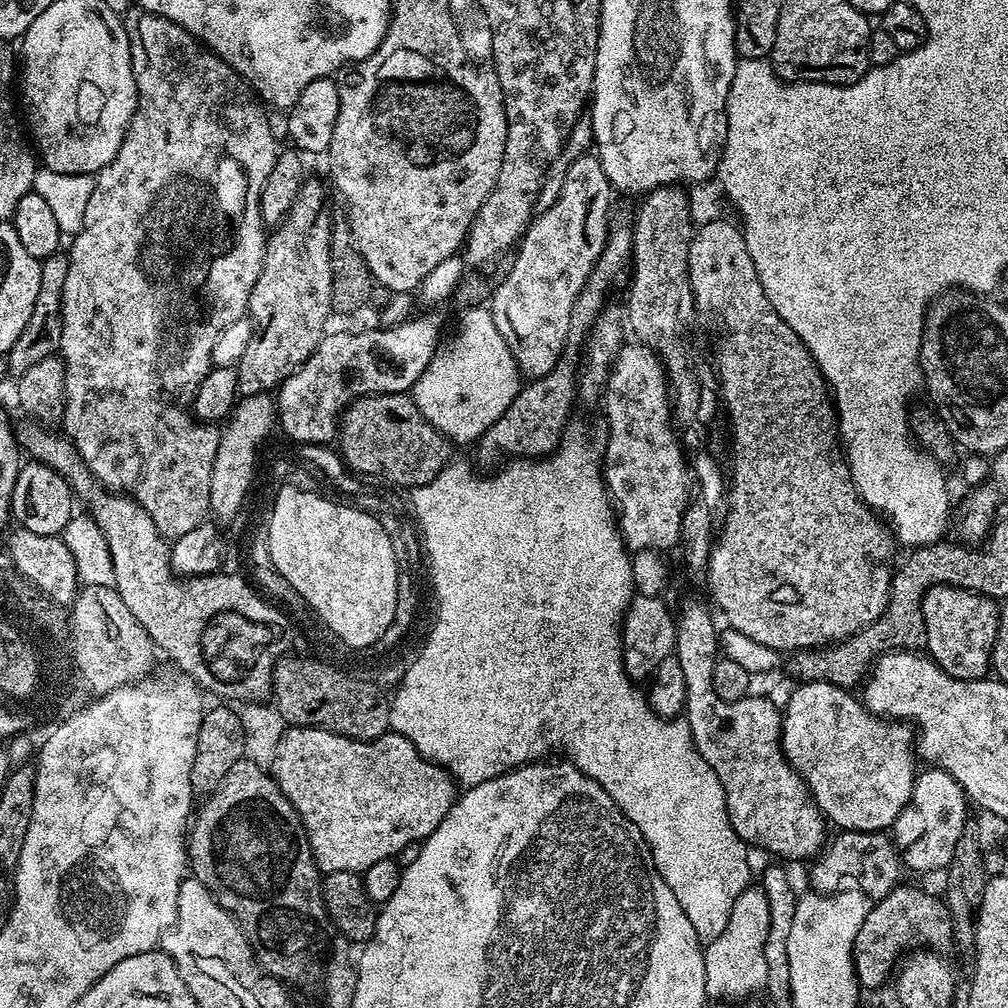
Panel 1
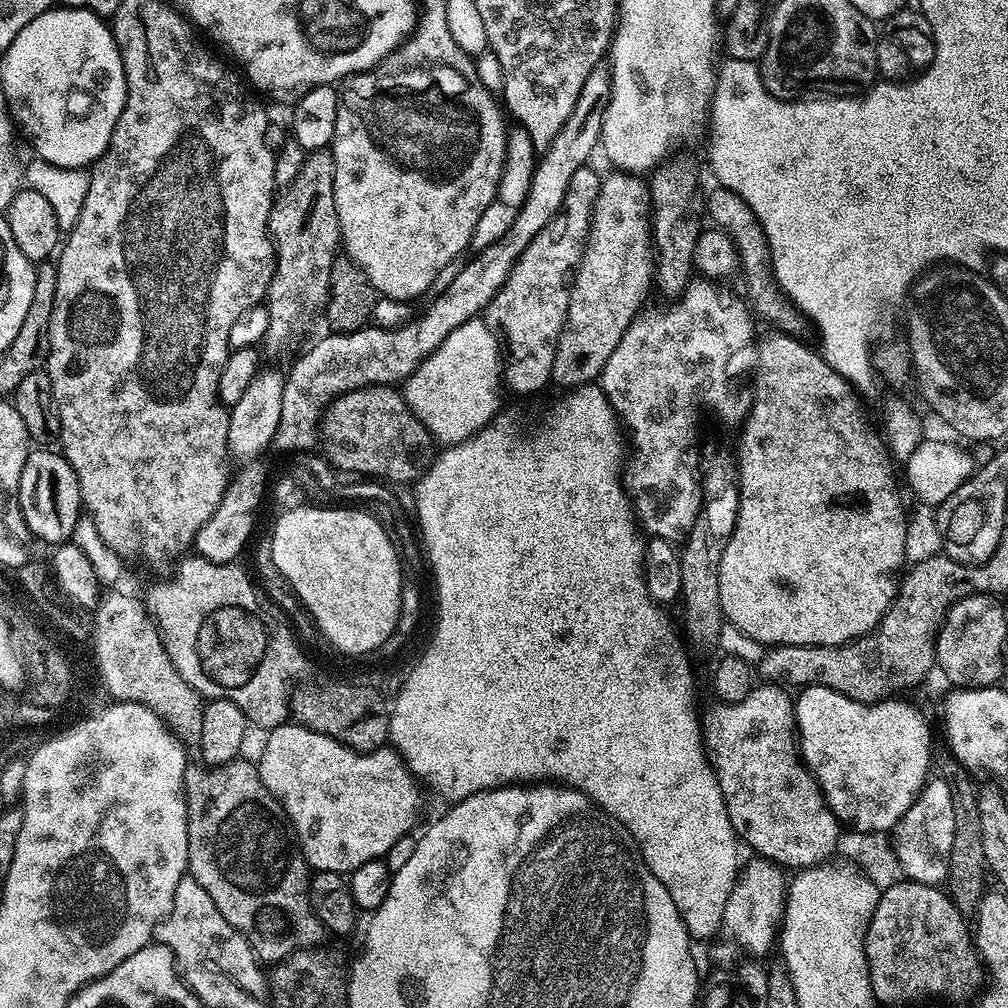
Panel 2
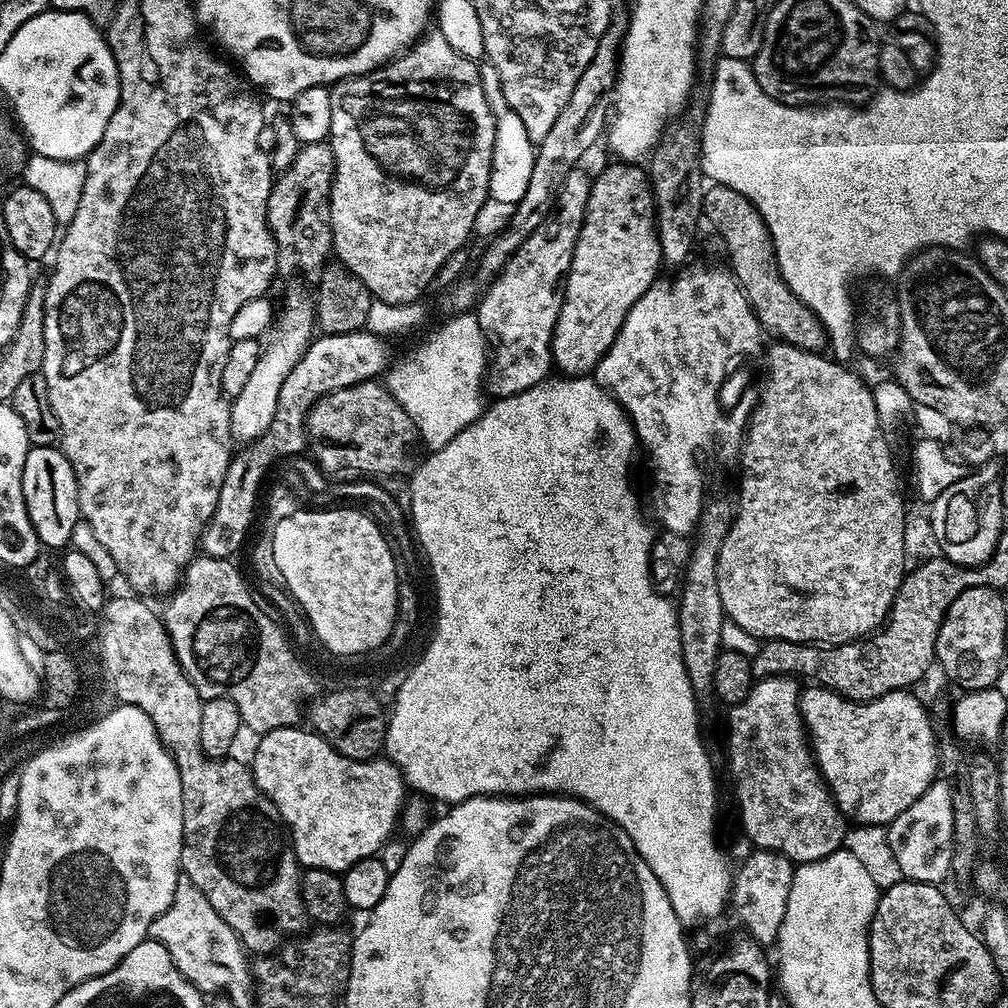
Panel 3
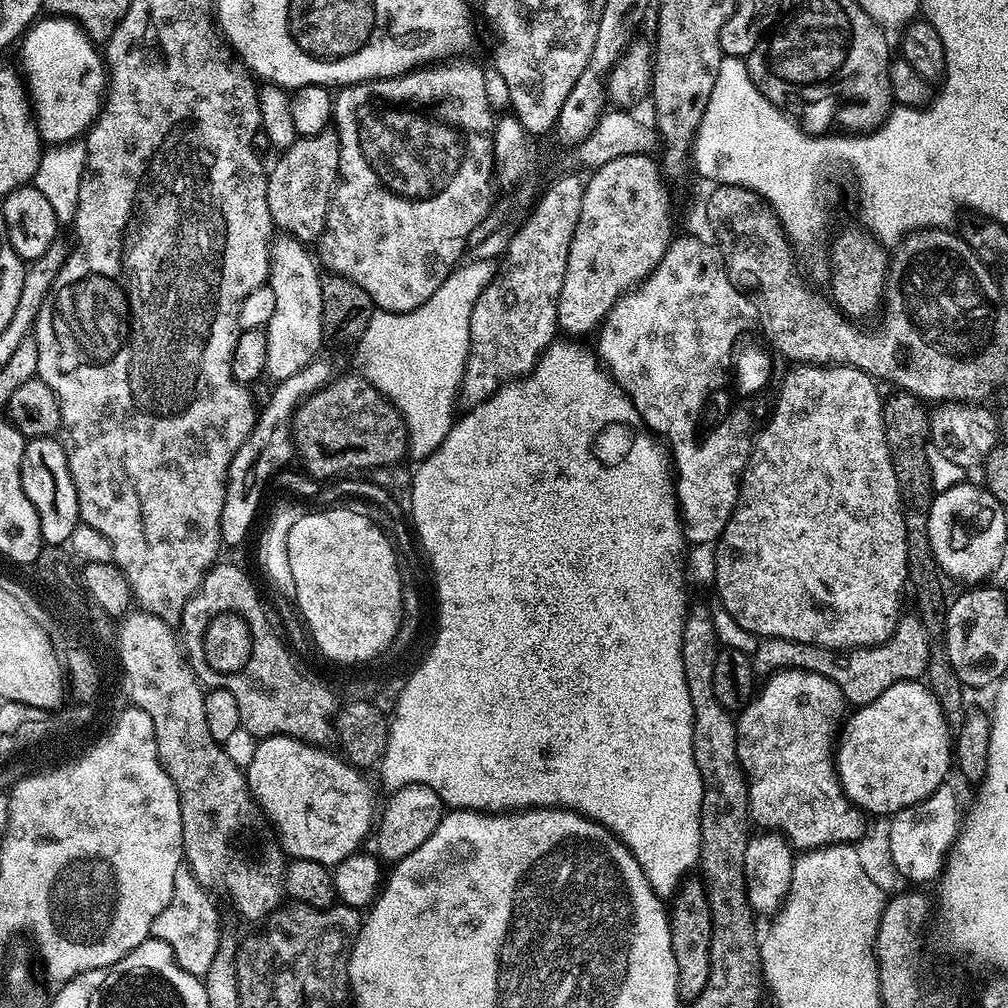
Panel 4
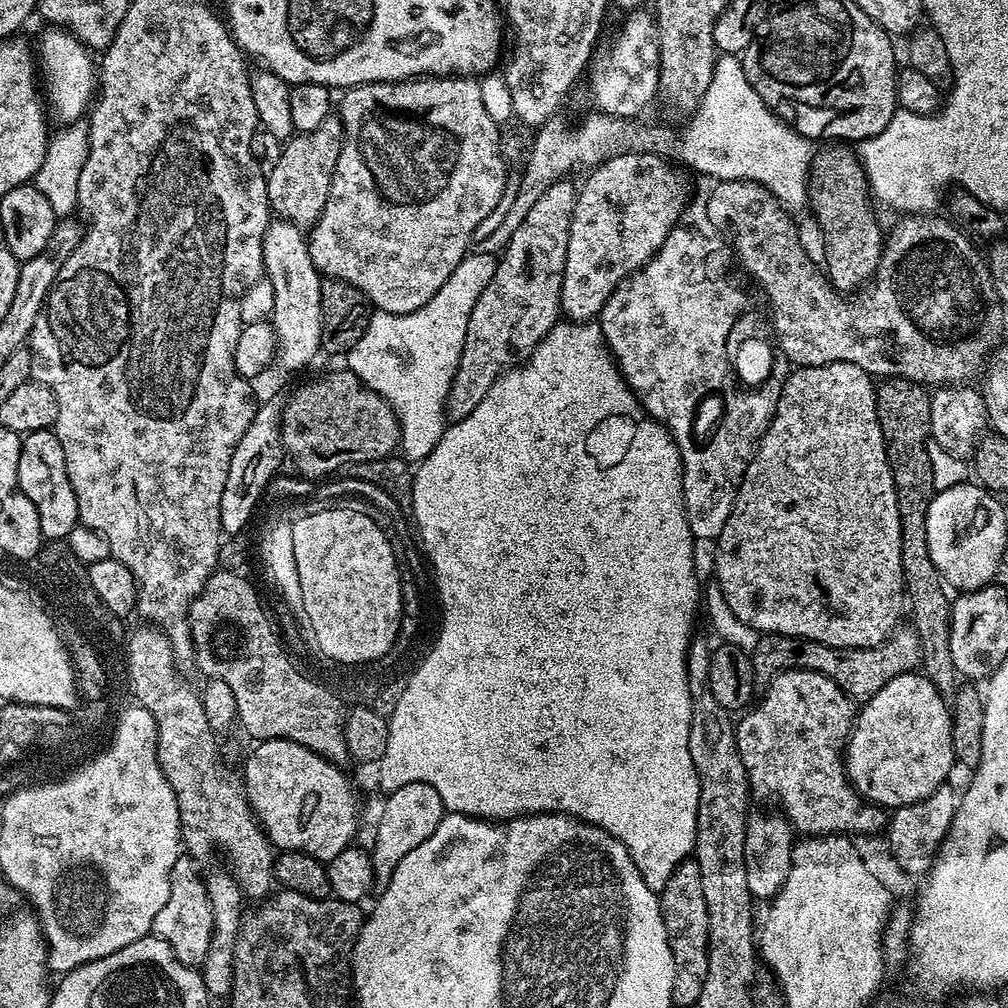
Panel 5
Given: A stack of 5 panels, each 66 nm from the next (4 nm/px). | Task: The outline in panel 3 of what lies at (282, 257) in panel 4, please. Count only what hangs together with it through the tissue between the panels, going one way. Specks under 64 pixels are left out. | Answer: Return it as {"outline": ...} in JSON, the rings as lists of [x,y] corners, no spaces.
{"outline":[[[304,292],[290,293],[284,300],[284,313],[281,316],[279,313],[275,321],[274,331],[271,333],[272,341],[263,345],[258,366],[254,366],[242,394],[238,394],[231,401],[232,434],[237,441],[251,442],[266,434],[270,422],[274,422],[274,410],[278,410],[278,393],[282,390],[282,382],[286,382],[286,374],[290,374],[290,370],[298,366],[302,354],[314,339],[316,327],[316,306],[313,297]]]}

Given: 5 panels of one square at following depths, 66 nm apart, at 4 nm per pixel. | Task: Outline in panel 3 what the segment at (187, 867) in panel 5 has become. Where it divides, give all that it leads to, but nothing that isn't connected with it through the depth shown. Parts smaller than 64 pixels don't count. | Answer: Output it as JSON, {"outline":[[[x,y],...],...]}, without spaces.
{"outline":[[[180,875],[174,890],[174,902],[170,902],[168,909],[154,918],[148,934],[151,939],[166,946],[176,969],[200,993],[217,993],[218,978],[228,976],[228,985],[223,989],[225,993],[236,988],[244,990],[248,996],[253,995],[254,981],[249,953],[236,931],[222,918],[222,914],[218,914],[218,910],[214,910],[214,906],[210,906],[206,894],[202,894],[202,890],[198,890],[198,886],[194,886],[188,876]]]}

